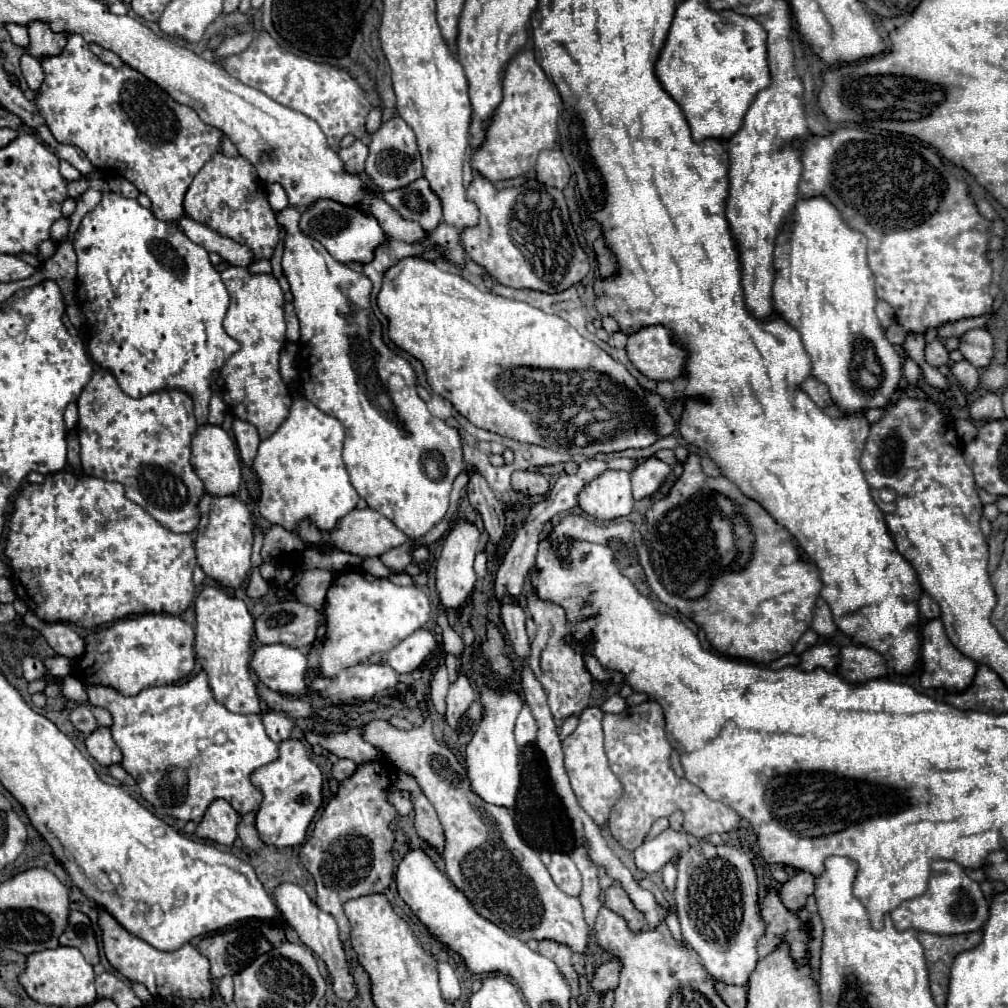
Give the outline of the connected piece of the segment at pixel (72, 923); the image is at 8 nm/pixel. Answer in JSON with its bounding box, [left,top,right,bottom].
[59,911,99,965]

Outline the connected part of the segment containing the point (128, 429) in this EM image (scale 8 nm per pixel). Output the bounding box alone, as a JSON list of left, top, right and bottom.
[77,369,205,533]

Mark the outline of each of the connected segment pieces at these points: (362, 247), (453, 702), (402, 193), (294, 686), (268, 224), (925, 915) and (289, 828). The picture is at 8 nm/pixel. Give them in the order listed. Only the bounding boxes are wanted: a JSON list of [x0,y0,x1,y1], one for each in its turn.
[[299,199,387,265],[447,675,475,727],[381,177,443,233],[251,645,309,695],[183,153,279,259],[891,861,989,935],[251,739,323,849]]

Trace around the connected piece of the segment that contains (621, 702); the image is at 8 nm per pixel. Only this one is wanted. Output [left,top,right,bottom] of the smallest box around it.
[601,693,625,713]

